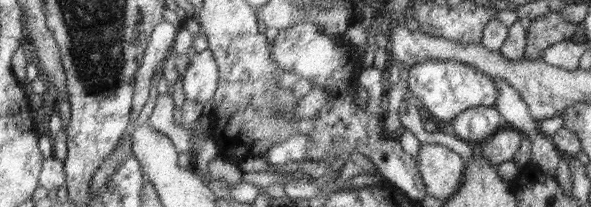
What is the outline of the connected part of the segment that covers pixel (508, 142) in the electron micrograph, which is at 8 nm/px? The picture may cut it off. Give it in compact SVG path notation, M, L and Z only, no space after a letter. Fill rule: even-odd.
M511 128L497 132L491 139L477 145L482 153L492 164L501 164L510 161L518 152L524 135Z

